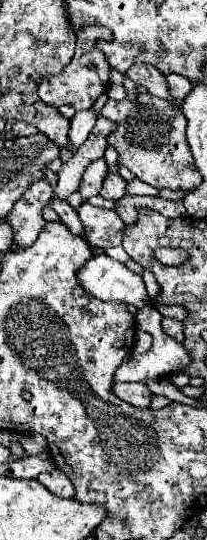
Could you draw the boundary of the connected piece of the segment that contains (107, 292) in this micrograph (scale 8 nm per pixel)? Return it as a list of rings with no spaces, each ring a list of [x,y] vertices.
[[[106,254],[88,260],[86,266],[80,268],[78,280],[82,288],[86,288],[86,292],[96,296],[98,300],[124,302],[138,310],[150,304],[142,276]]]

